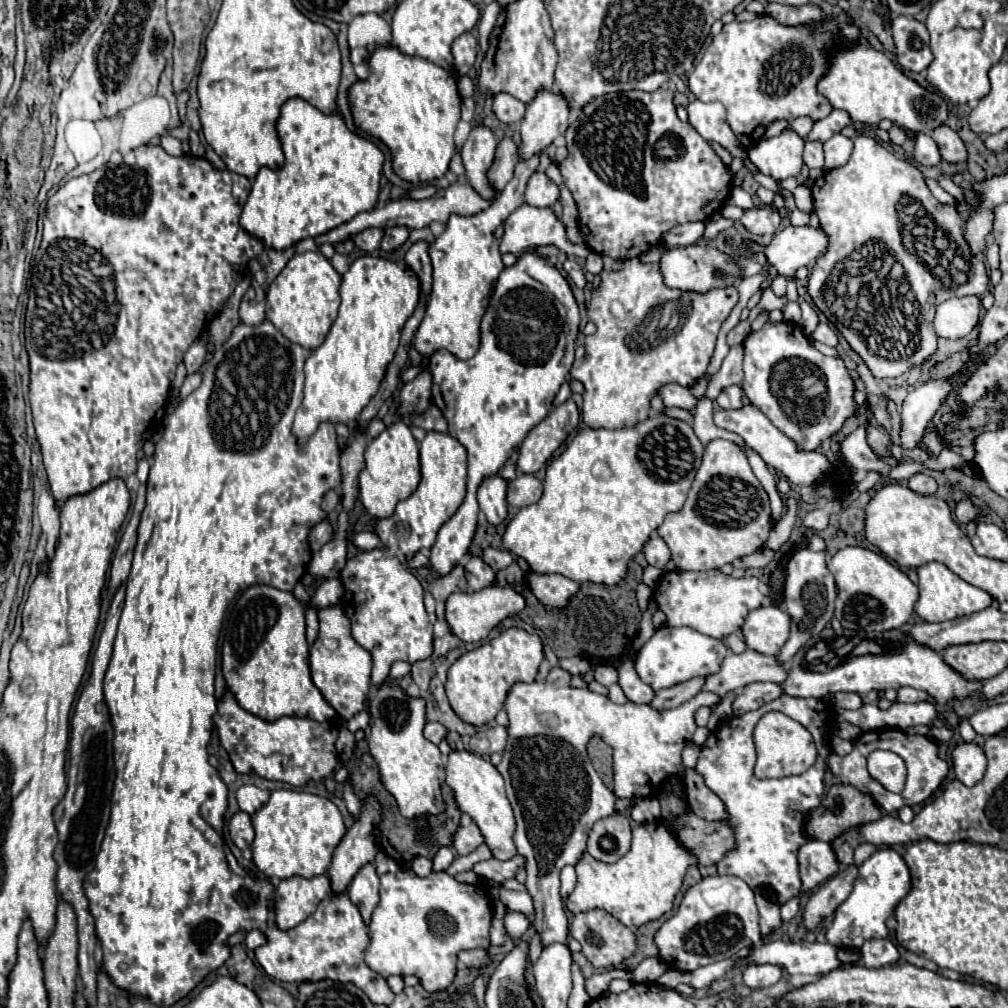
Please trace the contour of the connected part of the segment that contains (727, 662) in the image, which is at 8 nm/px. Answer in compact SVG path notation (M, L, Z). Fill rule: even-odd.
M746 650L742 654L728 654L724 658L724 670L720 666L720 670L716 674L710 674L706 678L706 686L704 690L708 692L714 692L718 698L724 698L726 692L730 690L742 690L746 684L750 682L758 682L758 680L770 680L770 682L784 682L788 676L788 670L784 668L784 664L778 662L778 656L766 656L766 654L760 654L756 650Z

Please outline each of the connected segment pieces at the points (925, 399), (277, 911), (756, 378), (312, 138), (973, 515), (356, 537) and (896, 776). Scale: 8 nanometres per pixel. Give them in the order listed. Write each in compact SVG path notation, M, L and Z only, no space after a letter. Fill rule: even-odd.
M932 380L926 384L918 384L904 400L900 412L900 448L910 450L916 448L924 436L928 422L934 412L942 406L944 398L952 392L948 380Z
M326 876L314 878L286 878L274 894L274 916L280 930L290 930L306 920L316 906L330 894L330 880Z
M766 322L762 330L750 332L744 346L744 378L741 388L756 408L760 408L764 414L770 414L770 422L782 430L788 438L794 438L798 446L804 450L816 450L826 436L832 436L840 430L844 420L852 414L856 414L858 406L854 404L854 382L840 358L828 358L820 354L800 326L786 324L786 322Z
M292 98L282 106L282 114L278 118L278 136L282 140L282 150L286 156L286 164L280 170L262 168L254 182L250 196L244 204L240 224L242 228L262 240L268 248L286 250L304 238L314 238L330 232L332 228L350 222L356 214L368 212L376 206L378 190L380 190L380 170L384 156L372 142L360 138L350 132L340 114L322 114L302 98Z
M964 496L964 498L960 498L956 502L954 514L956 514L956 520L960 524L968 524L968 522L972 522L972 520L976 520L980 516L980 508L968 496Z
M370 531L354 532L351 535L351 540L357 548L363 551L380 549L384 547L378 536Z
M874 750L868 756L868 772L890 792L902 790L906 782L906 766L902 758L888 750Z

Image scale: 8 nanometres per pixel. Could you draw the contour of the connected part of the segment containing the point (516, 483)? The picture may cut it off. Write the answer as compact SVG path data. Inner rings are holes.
M520 474L508 482L508 504L514 508L526 508L538 502L542 496L542 482L532 474Z

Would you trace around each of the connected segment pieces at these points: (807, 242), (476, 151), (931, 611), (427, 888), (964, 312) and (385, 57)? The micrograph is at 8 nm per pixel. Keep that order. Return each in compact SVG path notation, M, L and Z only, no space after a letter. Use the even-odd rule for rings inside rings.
M788 226L774 234L768 246L750 244L754 254L768 258L774 272L790 278L802 266L812 266L828 250L828 236L822 228Z
M476 126L472 128L464 148L462 148L462 162L466 168L468 184L486 200L496 198L496 188L488 182L488 170L494 162L496 154L496 138L490 128Z
M928 562L918 568L918 588L920 588L920 598L918 598L914 610L924 622L948 622L948 620L954 620L960 616L980 612L980 610L988 608L992 602L990 594L964 582L960 576L950 572L940 562Z
M398 870L396 874L380 876L380 902L372 914L368 928L370 946L366 948L366 964L382 974L384 978L392 974L414 974L422 980L424 986L442 986L448 988L456 974L456 954L468 948L490 946L490 928L492 904L482 886L470 886L456 882L446 872L432 872L426 878L416 876L412 870Z
M962 296L950 298L936 306L934 330L944 338L962 338L976 324L980 314L980 298L978 296Z
M392 44L378 46L366 64L370 76L348 88L356 126L390 148L392 168L402 180L416 186L442 178L454 156L454 130L460 120L456 74L424 58L406 56Z

